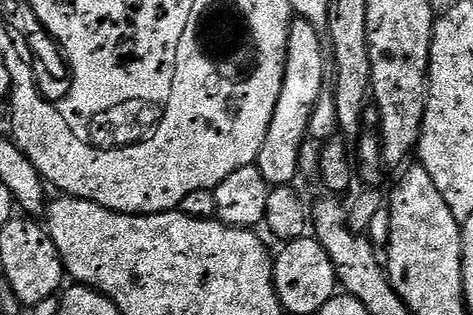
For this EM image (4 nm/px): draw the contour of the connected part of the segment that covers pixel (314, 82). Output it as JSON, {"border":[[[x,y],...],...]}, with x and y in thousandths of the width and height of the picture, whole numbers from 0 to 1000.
{"border":[[[619,60],[600,200],[596,292],[588,298],[588,324],[579,337],[579,375],[571,375],[562,451],[554,451],[554,476],[539,514],[569,590],[609,590],[619,581],[617,568],[634,559],[632,495],[653,441],[651,390],[664,362],[679,283],[677,117],[655,70]]]}

